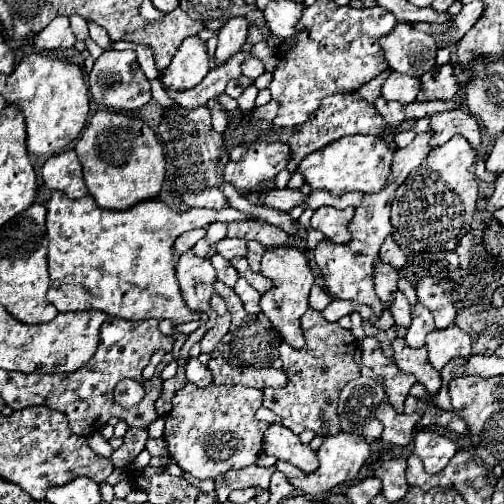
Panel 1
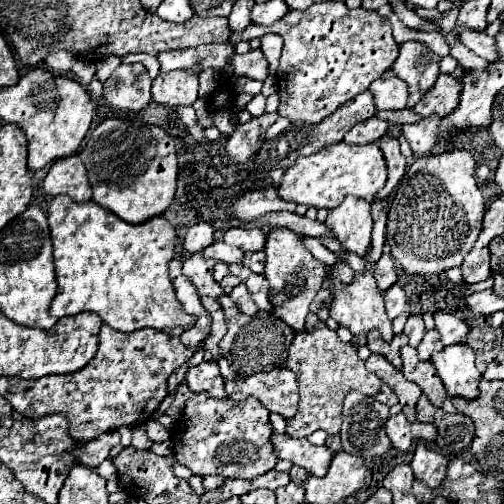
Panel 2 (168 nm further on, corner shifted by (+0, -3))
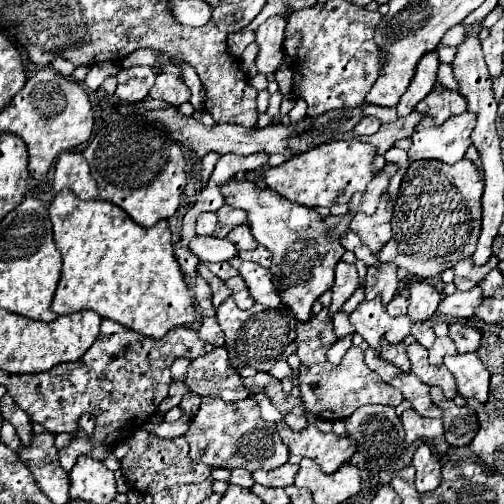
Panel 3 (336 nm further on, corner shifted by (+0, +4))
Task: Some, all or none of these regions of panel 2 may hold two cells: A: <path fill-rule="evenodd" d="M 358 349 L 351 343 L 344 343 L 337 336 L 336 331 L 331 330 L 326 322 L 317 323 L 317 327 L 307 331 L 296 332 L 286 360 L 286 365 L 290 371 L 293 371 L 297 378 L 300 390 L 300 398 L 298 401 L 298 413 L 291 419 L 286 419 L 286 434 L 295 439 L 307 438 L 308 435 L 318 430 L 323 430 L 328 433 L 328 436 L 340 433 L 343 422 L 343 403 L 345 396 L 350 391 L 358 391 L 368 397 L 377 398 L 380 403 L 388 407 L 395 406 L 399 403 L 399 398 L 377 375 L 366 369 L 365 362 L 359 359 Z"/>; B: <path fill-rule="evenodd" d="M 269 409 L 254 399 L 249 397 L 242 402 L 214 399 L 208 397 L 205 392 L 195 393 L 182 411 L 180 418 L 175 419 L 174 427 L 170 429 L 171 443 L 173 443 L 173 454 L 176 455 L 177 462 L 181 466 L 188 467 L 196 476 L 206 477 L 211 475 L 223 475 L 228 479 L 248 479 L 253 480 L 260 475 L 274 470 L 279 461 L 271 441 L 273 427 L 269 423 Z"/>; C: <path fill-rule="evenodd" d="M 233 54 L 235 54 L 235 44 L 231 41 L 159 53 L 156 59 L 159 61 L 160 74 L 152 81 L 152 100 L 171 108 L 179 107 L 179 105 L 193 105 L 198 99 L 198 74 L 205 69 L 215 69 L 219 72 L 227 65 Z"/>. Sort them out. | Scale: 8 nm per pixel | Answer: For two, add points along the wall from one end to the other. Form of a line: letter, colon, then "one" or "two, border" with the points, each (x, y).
A: one
B: one
C: two, border (160, 73), (174, 69), (184, 69), (197, 74)

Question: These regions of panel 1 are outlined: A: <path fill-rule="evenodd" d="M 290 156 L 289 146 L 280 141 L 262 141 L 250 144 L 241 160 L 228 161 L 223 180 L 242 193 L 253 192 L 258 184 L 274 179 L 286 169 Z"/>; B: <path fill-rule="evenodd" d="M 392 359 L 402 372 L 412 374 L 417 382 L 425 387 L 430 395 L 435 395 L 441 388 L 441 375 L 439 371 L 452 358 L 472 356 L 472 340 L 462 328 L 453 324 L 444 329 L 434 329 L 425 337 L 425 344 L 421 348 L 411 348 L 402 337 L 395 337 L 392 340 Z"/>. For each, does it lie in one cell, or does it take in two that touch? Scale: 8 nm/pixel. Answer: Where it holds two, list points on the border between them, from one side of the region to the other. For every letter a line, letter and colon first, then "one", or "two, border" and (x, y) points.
A: one
B: two, border (424, 344), (428, 361), (438, 371)

